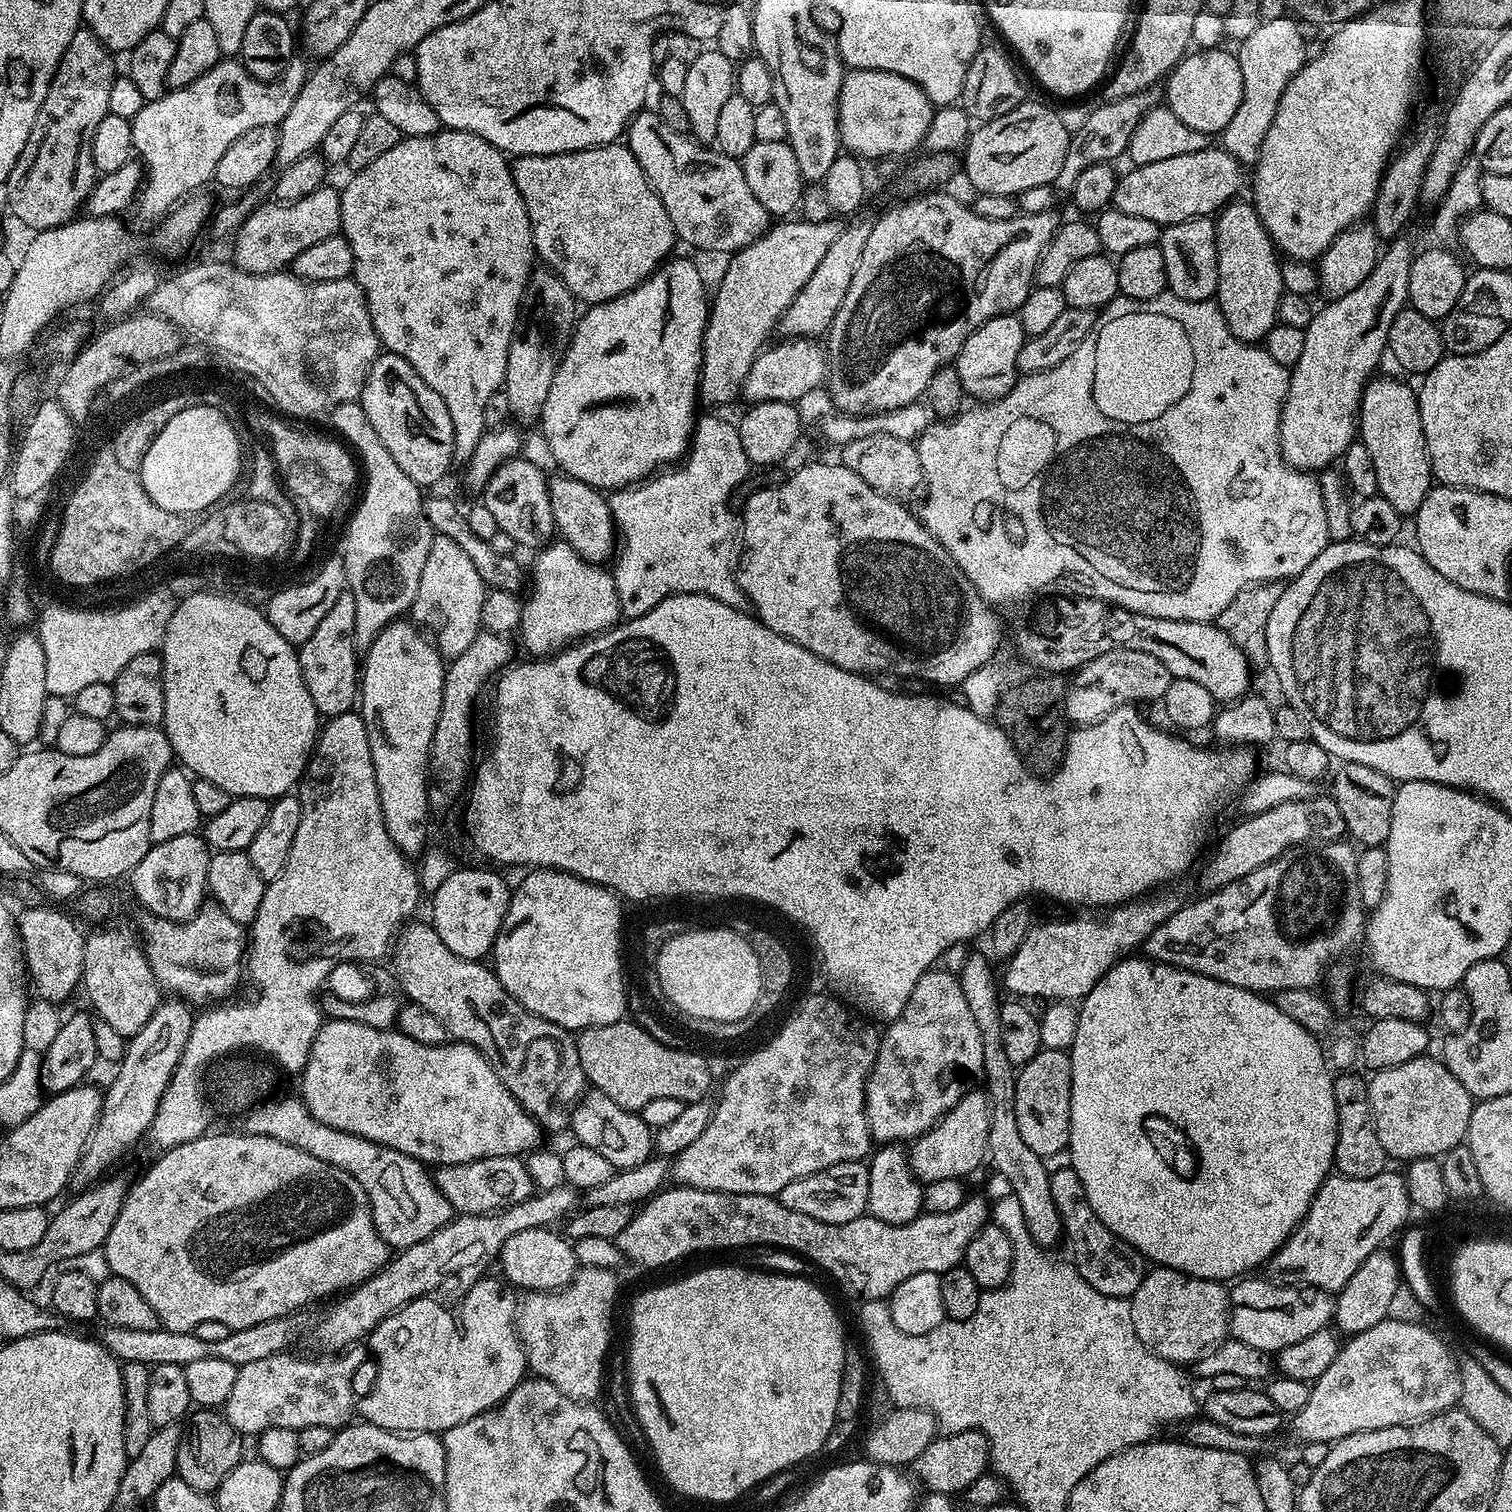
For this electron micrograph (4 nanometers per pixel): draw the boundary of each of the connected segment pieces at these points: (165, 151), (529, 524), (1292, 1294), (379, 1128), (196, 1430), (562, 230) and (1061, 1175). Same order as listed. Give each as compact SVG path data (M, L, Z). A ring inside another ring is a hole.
M236 58L221 59L202 78L195 80L185 88L174 88L164 93L157 100L149 100L138 110L132 119L132 146L138 153L145 170L144 186L140 190L138 199L134 204L137 212L144 220L159 222L180 203L181 200L193 195L207 180L211 181L216 175L218 161L222 154L246 130L255 130L257 126L270 126L276 128L290 114L290 106L298 98L302 86L309 79L310 72L303 68L299 62L288 65L279 80L259 80L254 78L244 65Z
M517 458L508 460L490 478L484 487L482 503L494 522L498 522L500 531L510 534L518 546L524 544L531 550L539 550L557 535L554 513L550 511L550 492L548 476L532 460Z
M1252 1278L1237 1279L1230 1288L1228 1327L1231 1339L1246 1342L1246 1346L1254 1346L1259 1352L1275 1354L1333 1323L1333 1293L1323 1292L1321 1288L1289 1286L1268 1278L1248 1279Z
M325 1019L320 1025L318 1034L308 1051L308 1061L304 1071L299 1073L300 1092L299 1099L304 1101L306 1110L322 1126L334 1126L334 1130L346 1130L350 1134L358 1134L358 1138L368 1138L370 1142L378 1142L382 1146L390 1146L410 1158L419 1160L425 1166L439 1166L442 1164L469 1164L482 1158L495 1156L520 1156L527 1154L541 1143L542 1129L532 1115L517 1102L514 1094L506 1090L502 1078L494 1074L490 1062L474 1046L459 1042L445 1042L443 1044L423 1044L398 1030L381 1030L374 1026L366 1026L362 1022L353 1020Z
M193 1411L180 1433L176 1476L182 1482L194 1486L194 1490L215 1493L222 1478L226 1478L226 1474L230 1474L230 1470L234 1470L234 1466L238 1466L241 1460L245 1459L246 1452L244 1452L243 1443L245 1444L245 1441L240 1433L234 1430L234 1426L230 1426L228 1420L224 1419L223 1411Z
M613 142L601 144L598 148L583 148L577 152L563 152L549 156L517 156L511 161L511 165L514 182L518 186L518 194L522 194L522 202L526 202L526 210L532 227L532 247L535 255L539 259L541 256L544 259L541 261L560 275L562 282L572 291L577 301L584 303L585 300L585 305L591 306L618 298L638 287L673 255L672 243L677 243L678 237L670 222L670 214L666 214L666 206L662 206L658 194L646 178L642 166L638 166L638 158L634 158L634 154L628 149L627 143Z
M1064 1166L1057 1172L1055 1169L1051 1173L1051 1178L1054 1202L1058 1206L1058 1214L1064 1223L1064 1236L1066 1241L1068 1240L1069 1246L1072 1247L1070 1260L1076 1265L1078 1274L1082 1274L1082 1278L1086 1278L1086 1282L1090 1282L1090 1286L1094 1286L1094 1290L1098 1290L1098 1294L1130 1298L1134 1294L1134 1290L1138 1290L1138 1286L1142 1286L1142 1278L1146 1271L1145 1257L1141 1256L1140 1251L1134 1246L1130 1246L1130 1242L1118 1238L1118 1234L1114 1234L1114 1230L1110 1230L1106 1226L1106 1222L1102 1222L1102 1218L1098 1218L1098 1214L1094 1214L1094 1210L1086 1198L1086 1190L1082 1190L1082 1182L1071 1166Z

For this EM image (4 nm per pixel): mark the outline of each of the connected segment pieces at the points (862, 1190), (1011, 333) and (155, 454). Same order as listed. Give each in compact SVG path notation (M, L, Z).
M851 1160L838 1162L826 1170L818 1170L818 1174L810 1174L806 1178L798 1178L790 1182L790 1186L780 1191L778 1198L782 1206L790 1210L798 1210L798 1214L810 1214L810 1218L818 1218L818 1222L845 1224L865 1215L869 1190L867 1163Z
M1016 314L995 316L978 326L978 330L966 338L954 361L965 393L971 399L973 396L973 401L976 402L995 402L1003 398L1016 385L1019 350L1025 341L1022 322Z
M198 405L174 414L174 418L166 422L165 428L153 438L152 444L146 450L139 476L146 494L150 494L150 498L154 498L154 502L158 502L162 510L197 514L219 505L224 500L223 496L229 495L240 475L241 451L241 437L237 436L223 413L216 408Z

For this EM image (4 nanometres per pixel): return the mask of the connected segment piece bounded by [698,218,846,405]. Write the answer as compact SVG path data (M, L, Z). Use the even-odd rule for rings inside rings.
M788 218L776 222L753 244L731 257L728 269L711 297L708 325L704 327L704 357L700 363L698 400L704 404L728 404L741 395L754 358L769 343L768 335L779 325L784 311L810 280L834 238L842 234L843 219L810 222Z

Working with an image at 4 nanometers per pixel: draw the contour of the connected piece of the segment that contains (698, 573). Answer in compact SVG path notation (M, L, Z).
M701 415L693 427L692 442L687 453L675 467L661 471L635 486L613 491L608 496L618 533L618 551L610 571L618 590L620 610L625 617L646 614L667 596L677 596L680 592L702 594L739 612L749 611L748 599L738 586L734 571L738 520L732 517L733 509L730 507L732 492L749 479L748 468L750 462L746 458L746 450L742 450L739 427L720 416Z

